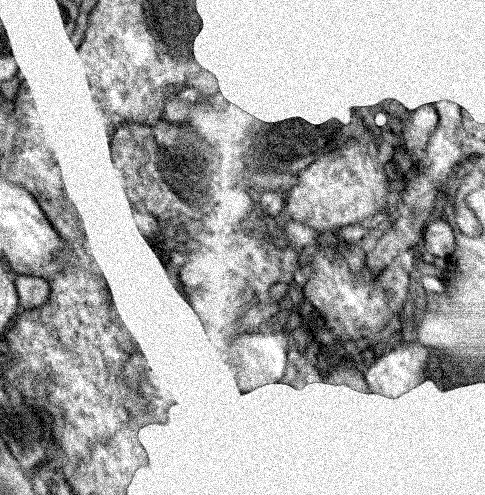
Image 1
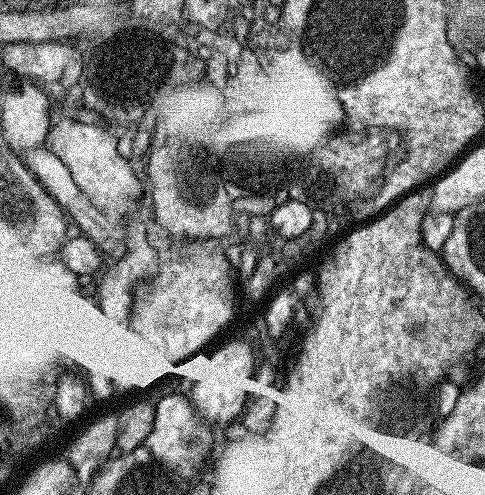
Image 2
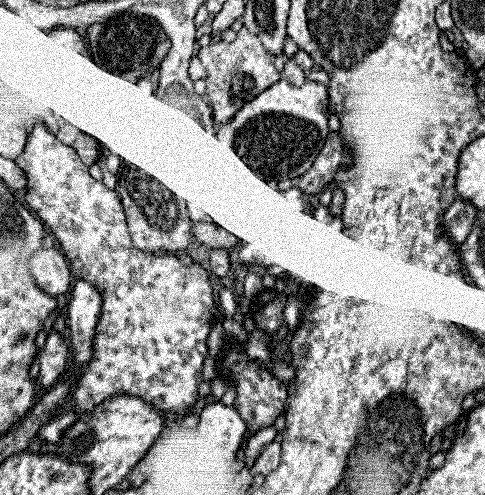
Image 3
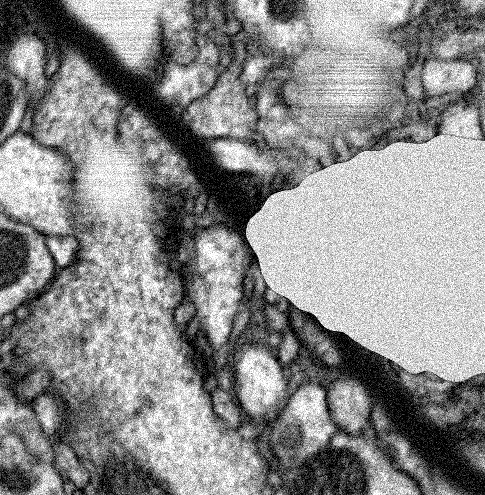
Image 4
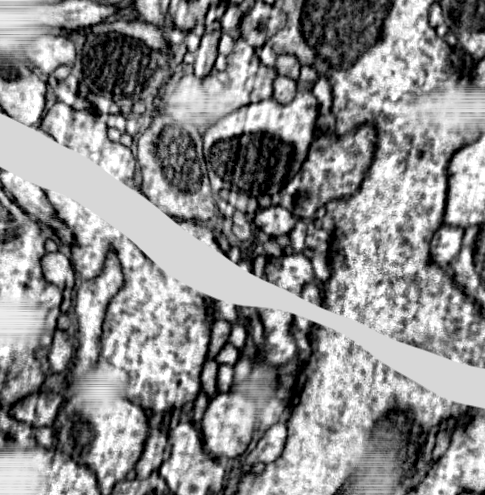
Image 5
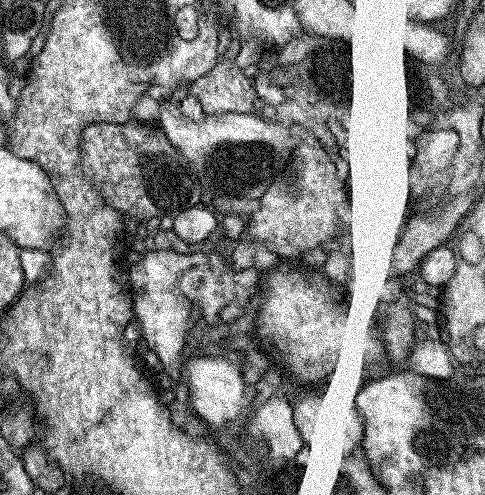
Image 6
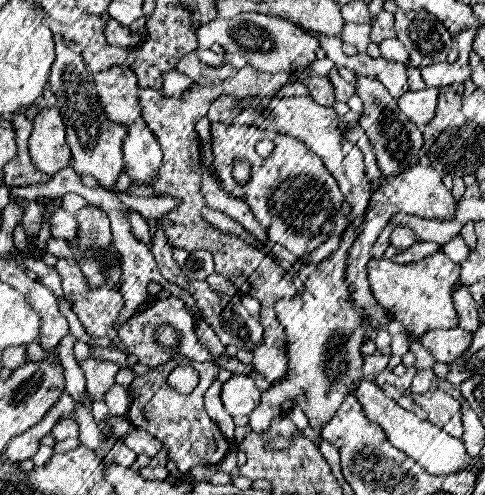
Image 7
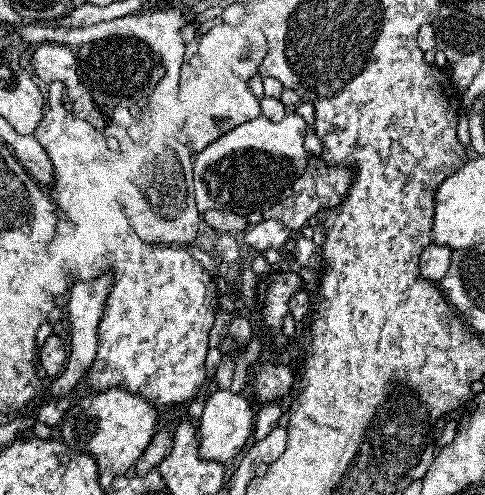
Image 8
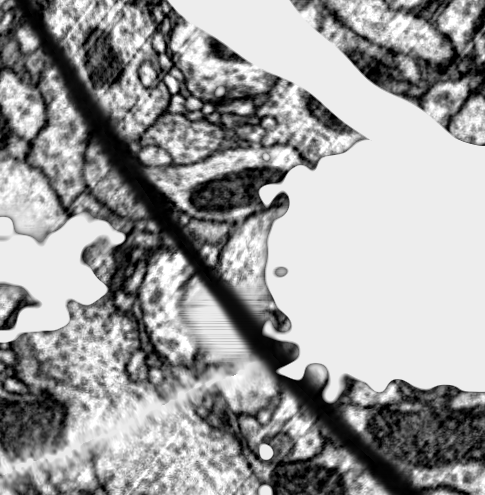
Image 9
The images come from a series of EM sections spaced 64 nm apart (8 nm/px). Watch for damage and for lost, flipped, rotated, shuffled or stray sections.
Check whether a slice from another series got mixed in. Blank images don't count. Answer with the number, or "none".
7

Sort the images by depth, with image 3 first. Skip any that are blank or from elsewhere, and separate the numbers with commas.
3, 8, 5, 2, 4, 6, 1, 9

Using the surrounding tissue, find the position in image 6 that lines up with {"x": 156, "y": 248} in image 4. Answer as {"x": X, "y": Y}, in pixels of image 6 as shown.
{"x": 113, "y": 267}

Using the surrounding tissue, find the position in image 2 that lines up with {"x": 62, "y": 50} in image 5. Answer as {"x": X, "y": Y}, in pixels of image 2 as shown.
{"x": 67, "y": 61}

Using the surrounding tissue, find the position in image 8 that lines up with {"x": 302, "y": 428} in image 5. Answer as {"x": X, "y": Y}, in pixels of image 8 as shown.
{"x": 302, "y": 427}

